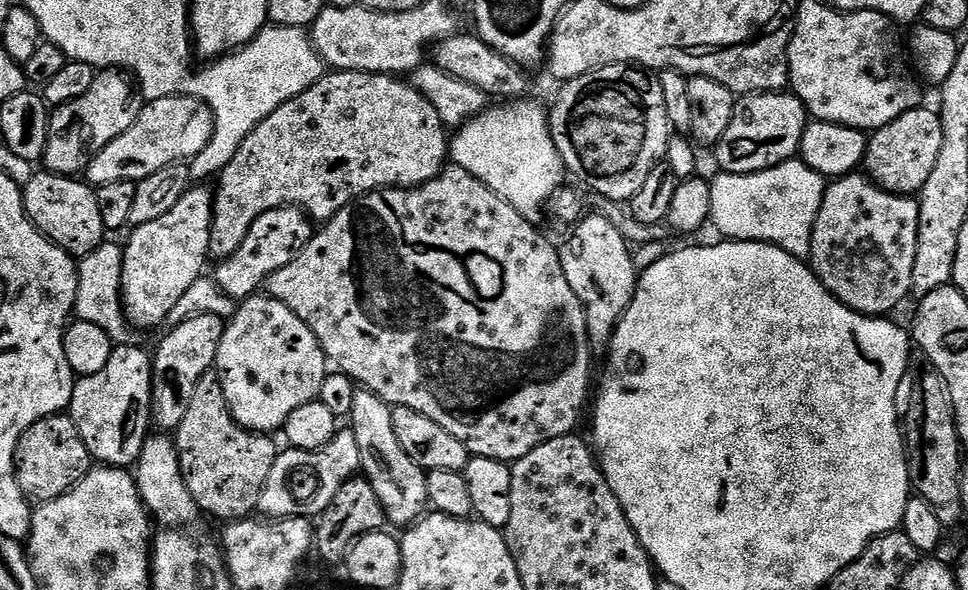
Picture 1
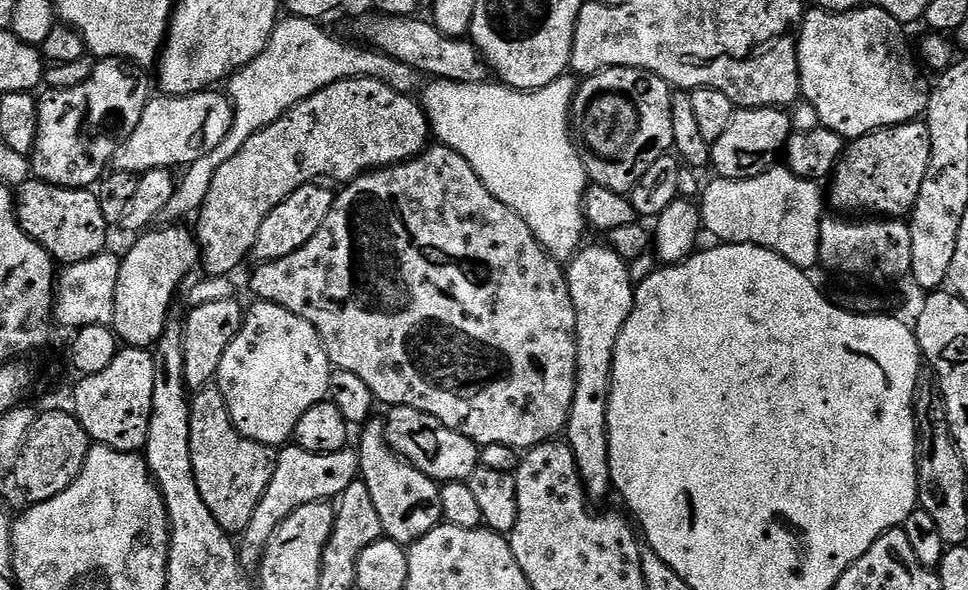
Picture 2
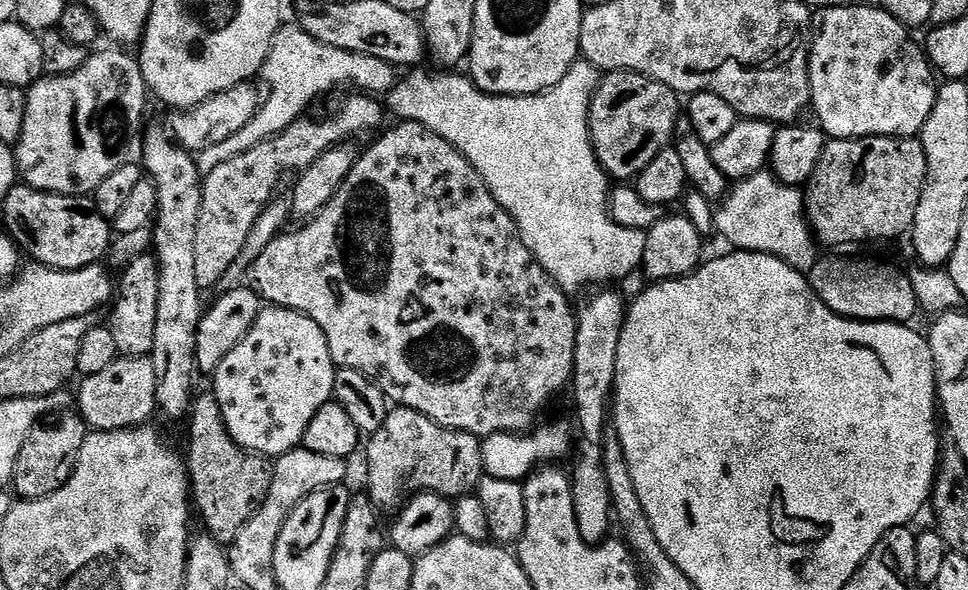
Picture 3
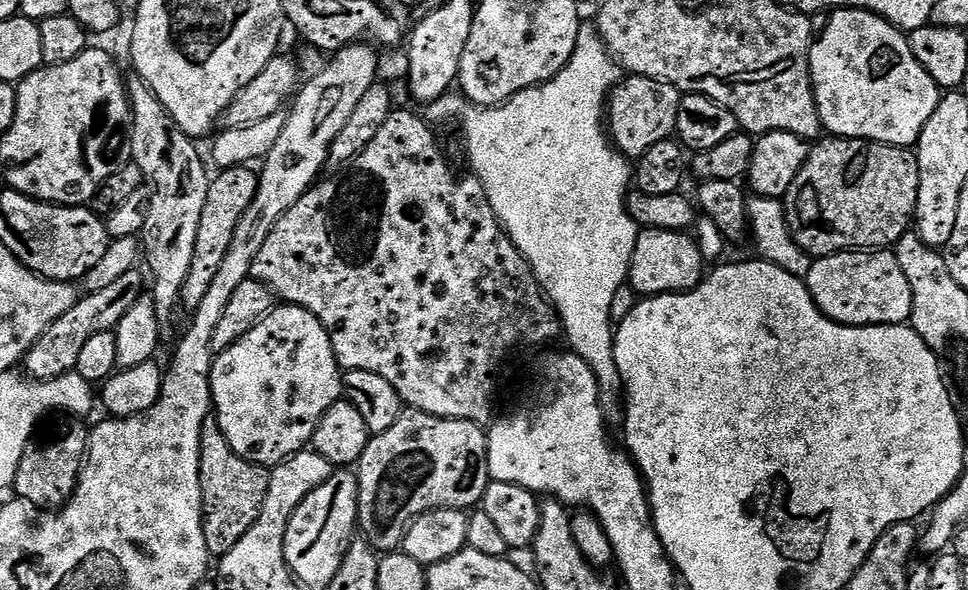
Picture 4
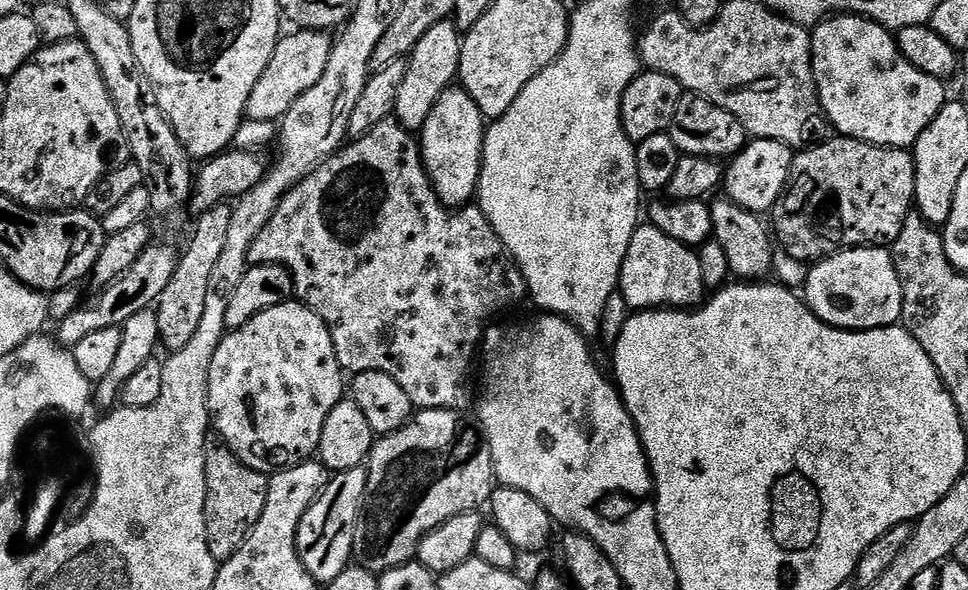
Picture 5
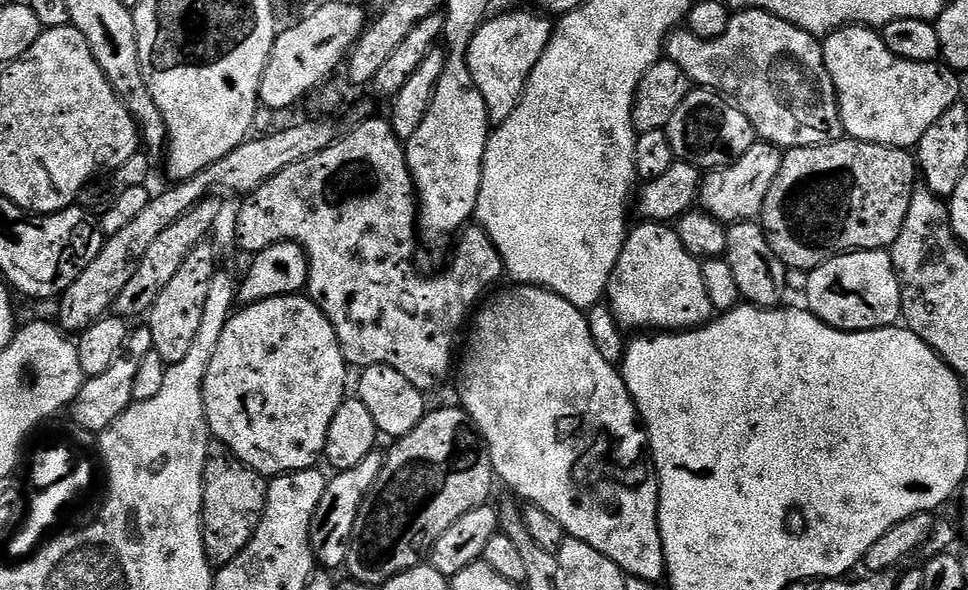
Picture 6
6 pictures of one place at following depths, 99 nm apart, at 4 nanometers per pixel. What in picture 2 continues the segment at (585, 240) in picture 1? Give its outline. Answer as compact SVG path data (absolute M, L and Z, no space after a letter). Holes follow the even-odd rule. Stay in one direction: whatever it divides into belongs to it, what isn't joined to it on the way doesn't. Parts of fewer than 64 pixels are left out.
M585 243L566 264L570 302L574 302L576 323L576 385L566 442L574 454L574 462L578 462L584 493L592 502L606 499L608 492L610 496L613 491L608 445L608 403L612 389L614 346L618 346L618 334L622 334L622 326L626 326L626 318L630 318L636 301L636 285L630 278L628 261L621 258L615 248L604 244Z

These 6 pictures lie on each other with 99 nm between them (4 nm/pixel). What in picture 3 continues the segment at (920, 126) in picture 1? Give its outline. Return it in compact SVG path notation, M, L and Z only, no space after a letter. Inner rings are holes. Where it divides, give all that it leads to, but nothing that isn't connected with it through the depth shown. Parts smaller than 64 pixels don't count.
M863 136L857 140L829 139L822 150L822 158L818 158L818 166L814 166L814 174L803 189L804 215L812 235L821 245L829 244L832 250L840 250L843 244L872 244L875 240L896 240L900 235L911 233L914 214L918 214L918 202L922 198L922 190L926 182L926 150L920 139L914 136Z

